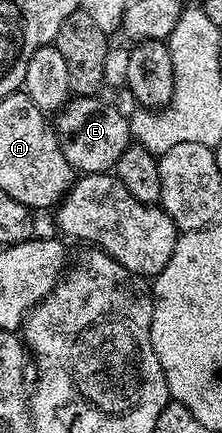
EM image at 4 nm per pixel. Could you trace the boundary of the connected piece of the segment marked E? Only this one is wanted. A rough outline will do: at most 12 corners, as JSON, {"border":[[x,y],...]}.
{"border":[[102,97],[57,112],[75,172],[109,172],[131,145],[130,121]]}

